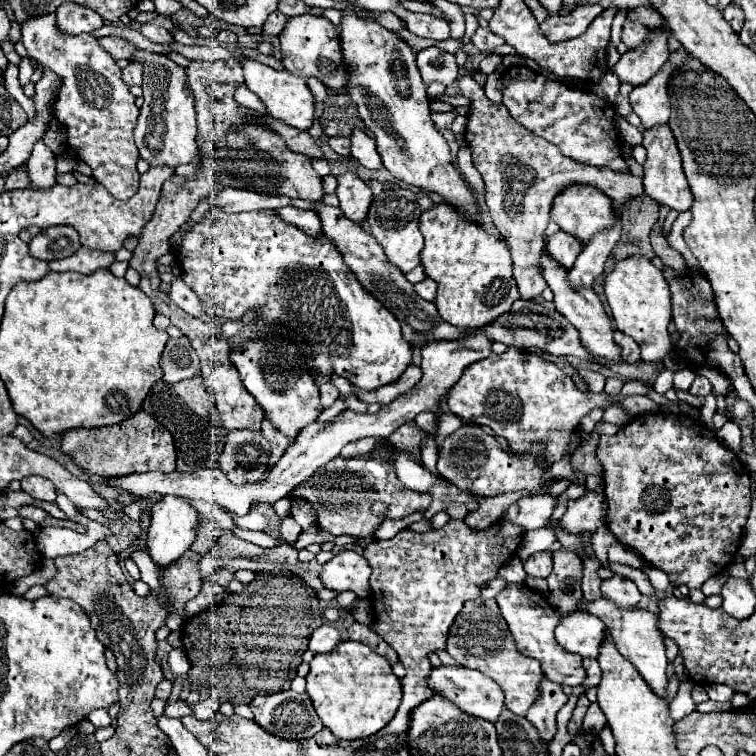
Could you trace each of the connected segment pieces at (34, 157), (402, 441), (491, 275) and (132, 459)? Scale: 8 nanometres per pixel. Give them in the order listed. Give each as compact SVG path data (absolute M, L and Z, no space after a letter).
M43 140L35 144L27 162L27 170L33 188L49 188L55 184L55 154L43 144Z
M405 424L405 426L397 428L387 440L389 440L389 444L397 444L399 448L419 456L419 446L421 446L423 438L425 438L425 432L421 428L417 428L415 424Z
M439 202L421 214L419 230L425 238L425 246L421 250L421 262L425 266L425 274L437 282L435 304L443 320L447 320L457 328L481 328L493 322L499 314L509 312L511 304L519 300L519 290L511 272L511 252L505 242L491 236L483 226L467 222L457 208Z
M137 412L133 418L123 420L121 424L113 424L109 428L73 428L61 434L61 452L69 454L69 458L83 470L91 474L99 474L103 478L117 478L135 472L173 472L177 468L177 454L173 436L167 428L159 426L149 414Z

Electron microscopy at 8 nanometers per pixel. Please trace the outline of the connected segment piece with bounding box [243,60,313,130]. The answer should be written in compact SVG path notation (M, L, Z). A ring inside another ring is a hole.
M245 60L243 70L245 70L247 88L251 92L255 92L265 102L269 116L273 116L289 126L295 126L299 130L309 130L311 120L313 120L313 94L307 88L307 84L301 82L299 76L273 70L271 66L265 66L265 64L255 62L255 60Z

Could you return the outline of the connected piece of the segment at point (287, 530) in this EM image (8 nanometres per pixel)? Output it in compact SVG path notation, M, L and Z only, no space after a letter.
M285 516L281 518L281 538L287 542L287 544L295 544L301 536L301 526L293 520L293 516Z

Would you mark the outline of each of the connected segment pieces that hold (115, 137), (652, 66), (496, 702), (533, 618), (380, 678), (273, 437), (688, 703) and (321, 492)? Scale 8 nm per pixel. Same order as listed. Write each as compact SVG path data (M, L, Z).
M55 12L27 18L21 26L27 54L63 80L55 102L55 118L67 128L67 142L75 150L75 156L93 168L95 180L101 180L115 198L131 198L139 188L139 172L135 168L139 152L133 142L139 108L129 86L121 80L121 68L97 44L95 36L65 36L57 28Z
M649 36L649 44L629 50L621 56L621 60L611 68L611 72L631 86L641 86L645 80L651 80L659 72L659 68L667 62L667 36Z
M441 664L437 668L431 668L427 684L435 694L451 700L457 708L461 708L463 712L467 712L471 716L495 722L497 716L503 710L503 692L501 692L501 688L493 680L483 676L481 672L469 670L465 666L445 666L445 664Z
M509 584L495 600L501 608L503 618L507 620L517 650L529 658L539 660L543 674L551 682L557 682L561 686L581 686L585 682L587 672L583 668L583 658L563 650L555 640L553 630L559 624L559 612L547 602L545 596L531 590L527 584Z
M343 640L333 652L315 654L311 670L305 676L307 696L317 716L341 740L367 738L389 724L401 704L401 682L393 674L391 664L369 646Z
M263 420L261 430L263 430L263 436L265 436L265 438L269 440L269 444L271 444L271 458L269 458L269 466L275 466L275 462L283 456L283 452L285 452L285 448L287 448L287 438L281 436L281 434L271 426L269 420Z
M683 680L681 684L679 684L679 690L677 690L677 696L669 702L669 712L671 712L671 716L675 718L675 720L679 720L679 718L683 718L683 716L687 716L695 710L695 703L692 700L691 692L695 683L689 680Z
M363 454L355 458L333 458L329 464L325 464L321 470L315 472L305 484L299 484L289 496L305 498L309 500L317 510L317 524L331 534L347 534L353 536L363 546L371 544L375 540L375 530L381 526L381 520L369 510L373 502L381 500L389 506L389 518L399 520L409 516L411 512L419 508L429 506L429 496L421 496L409 488L405 488L393 470L389 462L375 454Z

